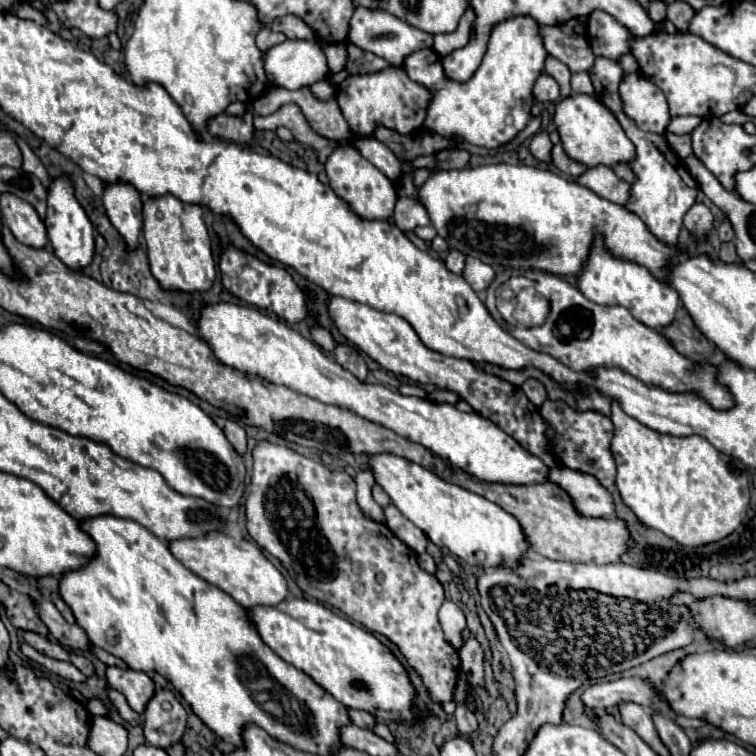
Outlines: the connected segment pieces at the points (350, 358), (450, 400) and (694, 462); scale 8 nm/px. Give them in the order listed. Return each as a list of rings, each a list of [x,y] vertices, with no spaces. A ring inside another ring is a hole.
[[[335,344],[335,350],[333,350],[333,354],[335,354],[335,360],[345,368],[345,370],[349,370],[353,376],[357,376],[359,380],[365,380],[365,376],[367,376],[367,364],[365,364],[365,360],[363,360],[363,356],[355,350],[355,348],[351,348],[351,346],[347,346],[347,344]]]
[[[435,390],[429,394],[429,398],[435,402],[447,402],[447,404],[455,404],[459,400],[459,396],[455,392],[449,392],[449,390]]]
[[[611,400],[611,420],[615,424],[615,438],[611,444],[611,452],[617,462],[615,486],[619,488],[623,502],[645,526],[661,530],[681,546],[703,546],[729,536],[741,524],[749,506],[749,470],[743,462],[729,454],[721,454],[703,436],[677,438],[659,434],[627,416],[617,400]]]

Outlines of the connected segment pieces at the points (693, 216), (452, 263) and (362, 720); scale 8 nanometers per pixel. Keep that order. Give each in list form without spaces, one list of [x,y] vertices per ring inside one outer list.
[[[695,202],[695,204],[689,208],[689,212],[685,214],[683,226],[685,226],[689,232],[693,232],[693,234],[703,236],[703,234],[707,234],[707,232],[713,228],[713,214],[711,214],[711,210],[709,210],[705,204]]]
[[[451,250],[447,256],[445,256],[445,266],[455,272],[455,274],[461,274],[463,272],[463,266],[465,266],[465,256],[457,250]]]
[[[349,710],[349,716],[351,716],[351,720],[353,720],[353,724],[355,726],[359,726],[359,728],[367,728],[367,730],[373,730],[373,726],[375,726],[375,716],[371,716],[369,712],[365,712],[365,710]]]

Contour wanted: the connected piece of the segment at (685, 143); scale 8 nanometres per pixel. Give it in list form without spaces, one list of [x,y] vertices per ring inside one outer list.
[[[665,132],[663,136],[667,138],[669,146],[673,148],[673,152],[675,152],[681,160],[693,154],[693,150],[691,150],[691,134],[681,134],[681,136],[677,136],[677,134],[673,134],[673,132]]]

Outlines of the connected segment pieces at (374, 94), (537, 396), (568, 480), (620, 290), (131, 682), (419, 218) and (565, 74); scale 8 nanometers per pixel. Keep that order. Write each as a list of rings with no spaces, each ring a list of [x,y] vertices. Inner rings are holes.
[[[389,66],[375,74],[347,76],[335,88],[335,100],[339,102],[339,108],[343,110],[343,118],[347,120],[351,132],[359,138],[365,138],[365,136],[373,134],[377,124],[397,130],[399,134],[409,134],[415,128],[421,128],[431,94],[423,86],[409,80],[409,76],[403,68]]]
[[[527,378],[527,380],[521,384],[521,388],[523,388],[523,392],[527,394],[527,398],[529,398],[535,406],[541,406],[541,404],[547,400],[547,390],[545,390],[545,386],[543,386],[539,380],[535,380],[535,378]]]
[[[555,466],[549,472],[549,480],[571,494],[579,514],[593,518],[609,518],[615,514],[611,492],[597,478],[591,478],[591,474],[579,474],[579,470],[567,470],[567,466]]]
[[[597,236],[591,256],[579,274],[577,288],[593,302],[601,306],[623,306],[627,308],[639,322],[643,322],[649,328],[661,330],[669,326],[675,318],[675,312],[679,308],[679,296],[673,288],[665,286],[663,282],[655,280],[645,266],[639,266],[635,262],[619,260],[613,254],[609,254],[603,248],[603,238]]]
[[[115,666],[107,668],[107,682],[111,688],[119,690],[127,698],[129,706],[139,714],[145,712],[147,702],[155,694],[153,680],[145,672],[135,672],[131,668],[127,670],[121,670]]]
[[[405,196],[397,200],[395,212],[393,212],[393,222],[399,226],[399,230],[409,232],[415,226],[429,226],[429,216],[425,206],[419,202],[417,196]]]
[[[547,56],[547,60],[545,60],[545,72],[559,82],[559,86],[561,86],[561,98],[569,98],[571,96],[571,86],[569,86],[571,72],[569,72],[569,68],[563,62],[559,62],[557,58]]]

